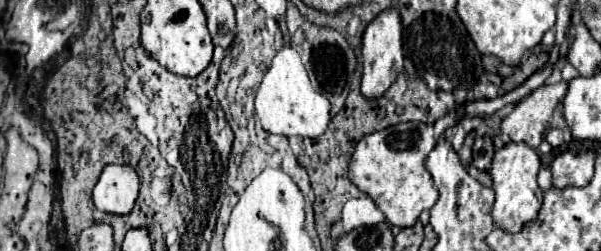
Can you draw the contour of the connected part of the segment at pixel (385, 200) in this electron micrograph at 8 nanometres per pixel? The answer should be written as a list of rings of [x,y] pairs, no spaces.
[[[446,115],[432,126],[427,123],[399,123],[383,131],[375,131],[357,143],[349,163],[349,177],[363,193],[373,199],[391,225],[401,229],[411,227],[419,213],[423,209],[431,209],[439,199],[439,191],[425,169],[425,159],[444,134],[444,129],[459,119],[461,117]]]

